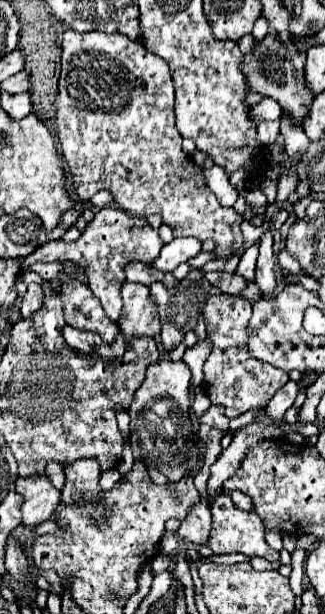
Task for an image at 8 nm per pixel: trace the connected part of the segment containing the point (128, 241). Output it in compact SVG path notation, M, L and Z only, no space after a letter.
M104 206L96 212L94 220L86 226L82 236L78 238L78 242L72 242L72 244L66 244L62 240L48 242L48 244L40 246L28 258L20 258L20 264L22 264L22 268L28 268L34 262L72 260L74 264L82 266L86 270L88 286L90 286L92 294L102 302L106 316L116 322L120 316L120 288L126 282L124 268L130 262L142 262L142 264L152 266L152 262L154 262L154 258L158 258L162 246L164 246L164 242L160 240L158 230L154 230L144 218L130 216L128 212L124 212L120 208Z

